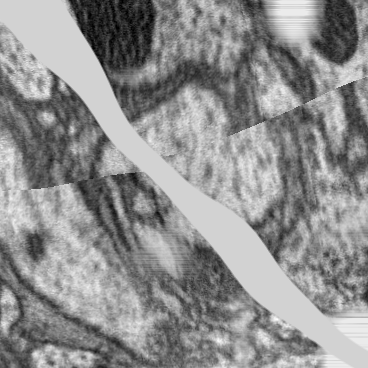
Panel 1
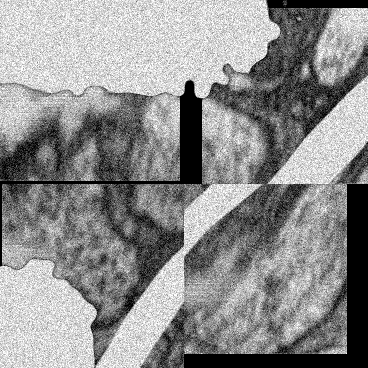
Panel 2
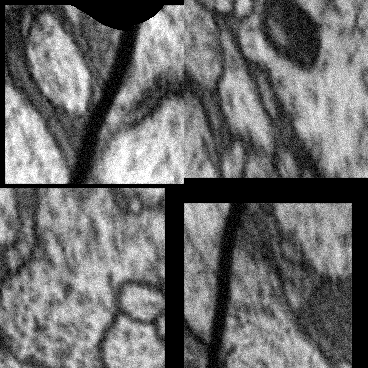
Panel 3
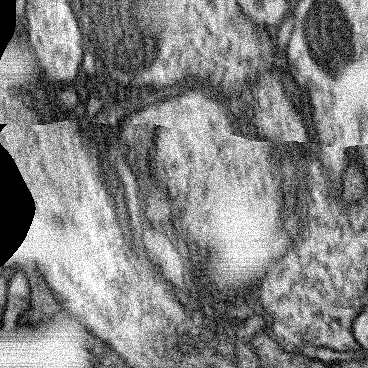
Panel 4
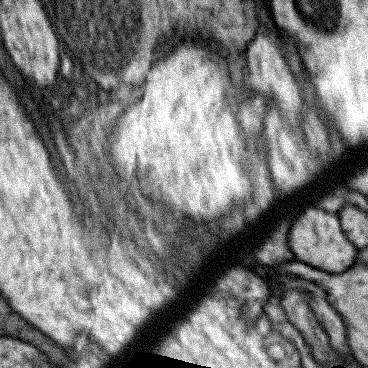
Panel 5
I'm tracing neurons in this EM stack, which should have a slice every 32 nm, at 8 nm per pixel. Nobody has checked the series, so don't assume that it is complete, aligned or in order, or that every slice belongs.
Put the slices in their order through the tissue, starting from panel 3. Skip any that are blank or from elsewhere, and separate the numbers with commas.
3, 5, 2, 4, 1

